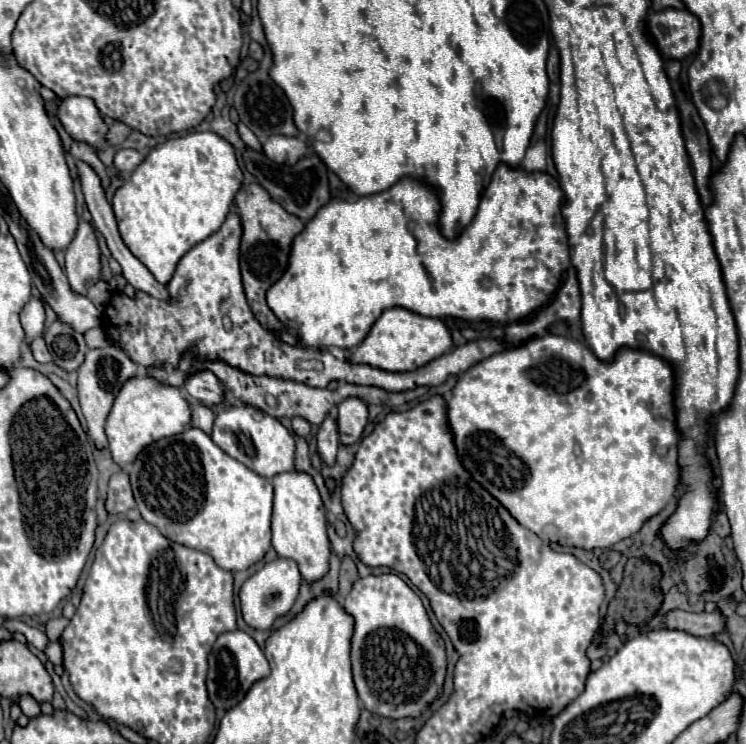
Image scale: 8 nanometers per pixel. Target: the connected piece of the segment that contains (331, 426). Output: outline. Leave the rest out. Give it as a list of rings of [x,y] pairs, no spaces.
[[[329,413],[325,417],[325,421],[321,423],[319,431],[317,431],[317,451],[321,455],[321,461],[327,463],[327,465],[333,465],[335,463],[335,455],[337,455],[337,447],[339,447],[337,421]]]

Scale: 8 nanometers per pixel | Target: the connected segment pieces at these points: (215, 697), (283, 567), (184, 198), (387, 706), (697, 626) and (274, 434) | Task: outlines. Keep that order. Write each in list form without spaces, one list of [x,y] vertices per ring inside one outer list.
[[[227,631],[221,633],[209,653],[209,673],[207,673],[207,693],[217,709],[235,707],[249,691],[249,687],[267,677],[269,665],[259,649],[259,645],[245,631]]]
[[[281,557],[267,563],[255,575],[251,575],[239,591],[241,611],[243,611],[243,619],[247,621],[247,625],[251,625],[255,629],[269,629],[273,625],[273,621],[281,615],[285,615],[291,609],[291,605],[295,603],[295,599],[299,595],[299,583],[301,583],[301,573],[299,573],[297,563],[291,559],[281,559]]]
[[[213,131],[191,133],[187,137],[169,139],[167,143],[157,145],[147,153],[145,161],[131,173],[123,187],[115,191],[113,211],[123,243],[131,253],[135,253],[135,257],[139,257],[139,261],[143,261],[143,265],[147,265],[159,283],[167,285],[179,259],[221,227],[233,205],[235,193],[241,187],[241,181],[243,171],[237,163],[235,147]]]
[[[395,573],[367,575],[353,583],[343,605],[355,617],[351,665],[363,707],[387,719],[421,717],[443,693],[447,653],[419,595]]]
[[[717,609],[715,613],[685,613],[685,611],[669,611],[665,617],[669,629],[681,629],[691,635],[707,637],[725,631],[727,619]]]
[[[251,405],[241,407],[223,407],[217,411],[211,439],[227,455],[247,465],[261,477],[275,477],[279,473],[291,471],[295,467],[295,441],[293,435],[281,425],[279,419],[255,409]]]

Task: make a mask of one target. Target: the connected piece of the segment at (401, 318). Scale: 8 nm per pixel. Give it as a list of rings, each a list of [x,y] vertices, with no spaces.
[[[391,307],[383,311],[383,315],[375,321],[367,337],[357,345],[357,349],[347,355],[347,361],[355,365],[371,365],[385,371],[413,371],[447,353],[451,345],[451,333],[441,319],[423,317],[405,307]]]

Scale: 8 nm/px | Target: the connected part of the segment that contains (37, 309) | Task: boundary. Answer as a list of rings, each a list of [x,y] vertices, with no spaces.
[[[31,297],[31,301],[21,311],[21,325],[25,329],[25,343],[31,343],[33,339],[41,337],[45,327],[45,309],[41,299]]]

